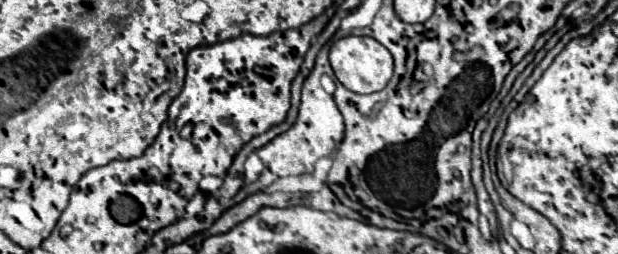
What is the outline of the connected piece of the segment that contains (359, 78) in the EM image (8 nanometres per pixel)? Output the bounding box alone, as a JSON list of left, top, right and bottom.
[329,36,393,94]

